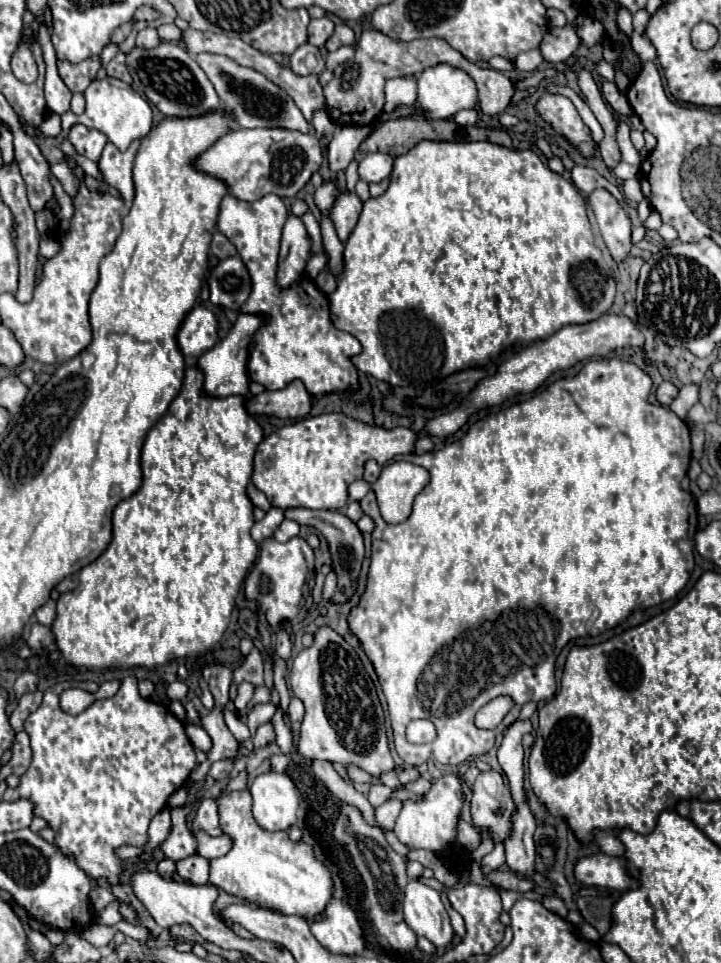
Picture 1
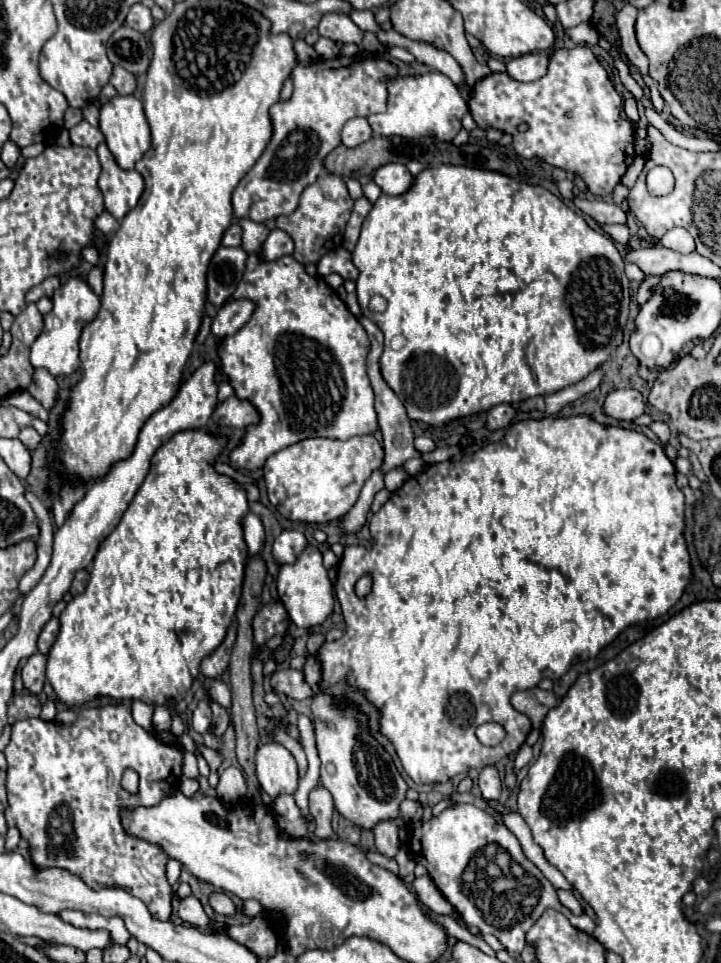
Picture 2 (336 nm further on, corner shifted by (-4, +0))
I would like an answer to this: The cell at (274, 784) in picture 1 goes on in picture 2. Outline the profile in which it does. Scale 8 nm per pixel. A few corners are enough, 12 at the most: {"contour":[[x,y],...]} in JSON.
{"contour":[[277,741],[255,755],[269,797],[295,793],[295,757]]}

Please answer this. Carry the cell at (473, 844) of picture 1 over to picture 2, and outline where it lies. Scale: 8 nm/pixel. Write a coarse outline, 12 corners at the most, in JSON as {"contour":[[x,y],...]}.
{"contour":[[559,891],[561,901],[573,915],[581,915],[583,909],[573,893]]}

